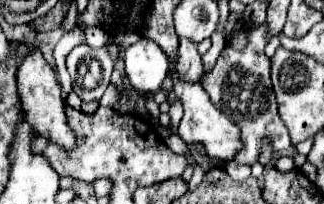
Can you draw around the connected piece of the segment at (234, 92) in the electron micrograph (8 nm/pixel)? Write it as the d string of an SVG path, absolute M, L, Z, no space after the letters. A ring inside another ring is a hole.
M262 23L258 27L252 27L246 31L248 43L244 49L234 49L232 45L226 45L226 49L220 53L216 65L202 75L200 83L204 91L210 95L210 101L242 131L242 149L236 153L234 161L244 165L254 165L260 155L262 137L270 137L274 151L296 151L294 143L290 141L288 129L284 121L278 115L278 103L270 81L270 57L264 53L264 47L270 41L268 25Z

